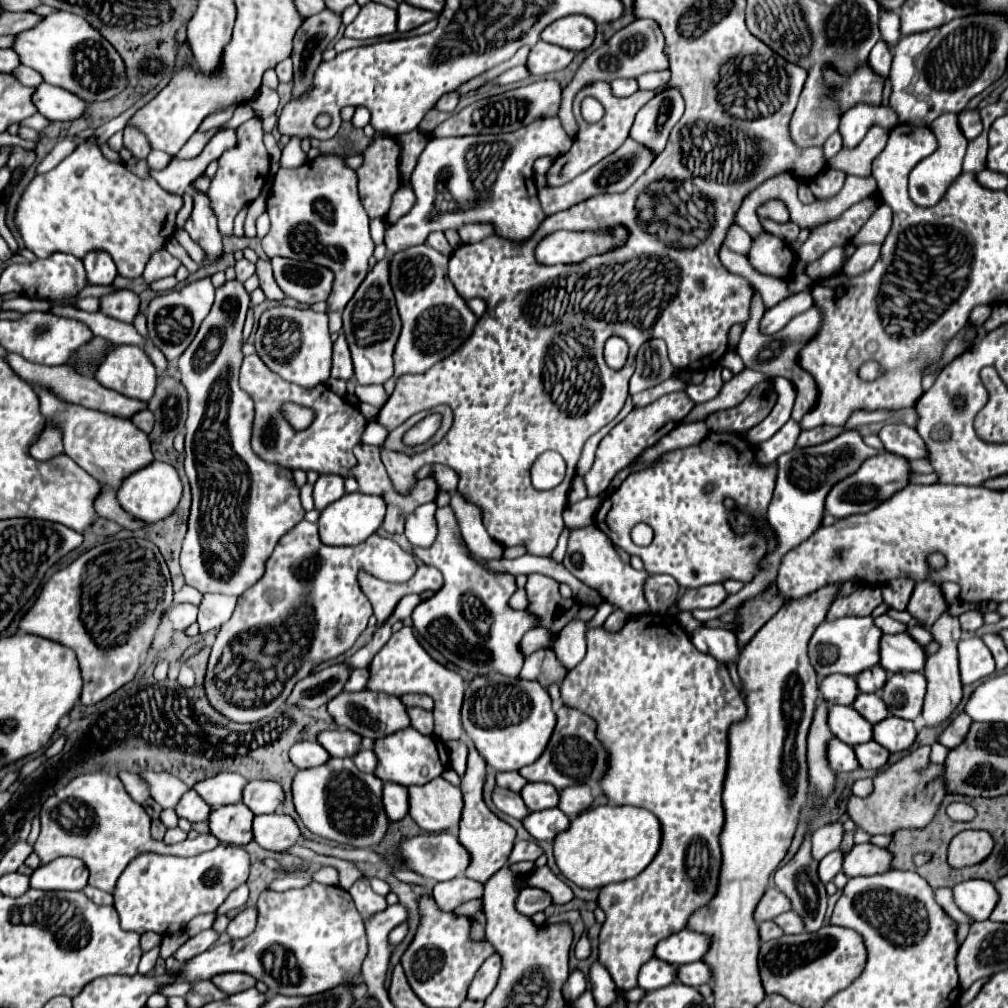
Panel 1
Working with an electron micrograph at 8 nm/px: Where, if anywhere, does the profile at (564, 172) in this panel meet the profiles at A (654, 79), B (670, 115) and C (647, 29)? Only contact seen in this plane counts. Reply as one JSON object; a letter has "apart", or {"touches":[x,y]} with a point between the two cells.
{"A":{"touches":[647,89]},"B":{"touches":[639,110]},"C":{"touches":[589,84]}}

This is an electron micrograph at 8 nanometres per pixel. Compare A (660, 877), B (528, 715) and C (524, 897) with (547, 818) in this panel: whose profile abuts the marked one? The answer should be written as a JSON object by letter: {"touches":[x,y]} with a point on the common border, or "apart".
{"A":"apart","B":"apart","C":"apart"}

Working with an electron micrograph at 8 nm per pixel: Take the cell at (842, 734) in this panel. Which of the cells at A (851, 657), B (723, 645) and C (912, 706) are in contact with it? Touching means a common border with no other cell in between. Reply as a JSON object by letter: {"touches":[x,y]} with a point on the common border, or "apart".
{"A":"apart","B":"apart","C":"apart"}

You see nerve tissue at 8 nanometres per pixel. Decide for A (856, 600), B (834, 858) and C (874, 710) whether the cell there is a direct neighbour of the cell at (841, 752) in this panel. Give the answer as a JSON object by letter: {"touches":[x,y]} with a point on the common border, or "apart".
{"A":"apart","B":"apart","C":"apart"}

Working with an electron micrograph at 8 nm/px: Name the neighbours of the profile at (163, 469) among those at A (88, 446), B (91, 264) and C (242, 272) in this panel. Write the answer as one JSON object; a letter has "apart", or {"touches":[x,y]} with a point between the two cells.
{"A":{"touches":[134,472]},"B":"apart","C":"apart"}

